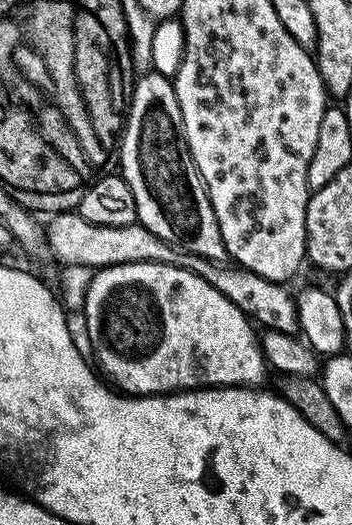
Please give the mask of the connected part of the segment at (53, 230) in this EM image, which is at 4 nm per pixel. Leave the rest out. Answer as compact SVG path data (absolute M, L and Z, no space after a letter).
M76 212L55 214L45 223L45 243L49 253L59 258L62 266L81 266L83 268L101 268L116 264L140 264L141 262L169 262L183 266L193 274L200 275L208 284L212 284L236 308L243 310L259 327L297 335L298 303L295 295L286 291L287 287L281 282L264 280L264 276L256 276L241 268L229 270L229 265L215 264L206 258L184 254L174 246L169 246L164 240L152 236L148 228L140 225L125 226L124 228L108 228L98 224L88 224Z

